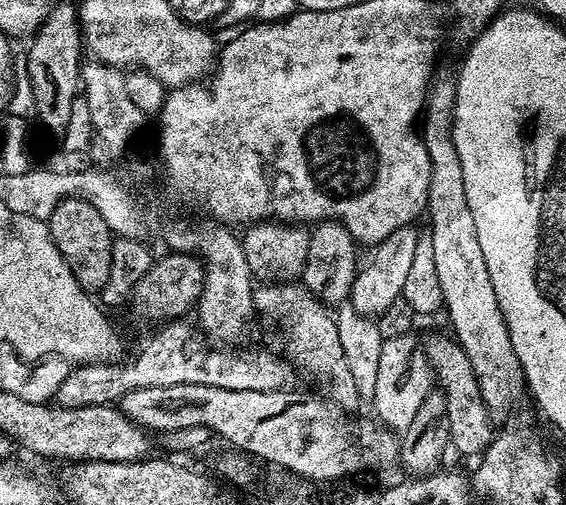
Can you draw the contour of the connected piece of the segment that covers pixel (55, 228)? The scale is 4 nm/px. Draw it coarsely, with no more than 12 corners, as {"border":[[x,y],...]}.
{"border":[[73,197],[46,222],[84,291],[111,277],[114,236],[94,205]]}

